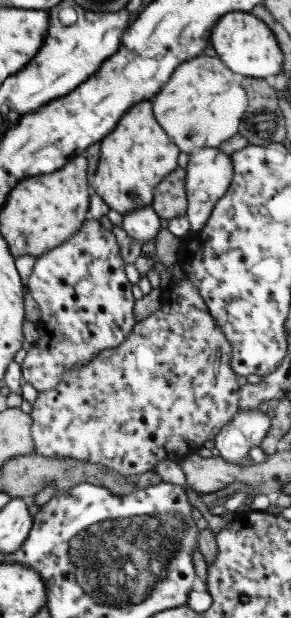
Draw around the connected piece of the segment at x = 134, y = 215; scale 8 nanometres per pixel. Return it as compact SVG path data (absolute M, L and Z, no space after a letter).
M147 205L141 209L129 210L127 215L123 215L120 228L142 245L144 241L154 239L159 233L161 229L159 221L160 218L152 211L151 206Z

